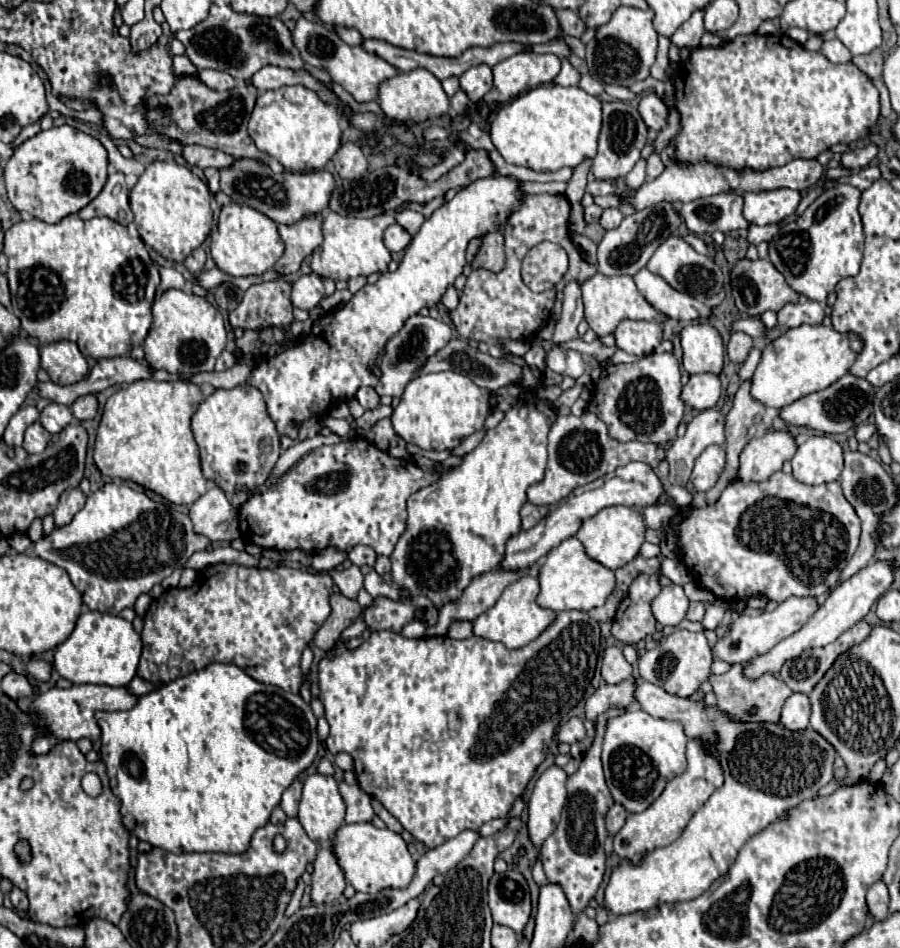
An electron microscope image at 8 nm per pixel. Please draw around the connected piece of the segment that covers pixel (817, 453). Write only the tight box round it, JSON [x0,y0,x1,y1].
[792,435,844,485]

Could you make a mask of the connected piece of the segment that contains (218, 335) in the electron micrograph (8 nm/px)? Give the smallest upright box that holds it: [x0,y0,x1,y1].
[144,289,226,373]

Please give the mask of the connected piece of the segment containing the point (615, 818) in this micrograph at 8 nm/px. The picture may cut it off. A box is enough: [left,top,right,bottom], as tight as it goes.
[606,805,628,837]

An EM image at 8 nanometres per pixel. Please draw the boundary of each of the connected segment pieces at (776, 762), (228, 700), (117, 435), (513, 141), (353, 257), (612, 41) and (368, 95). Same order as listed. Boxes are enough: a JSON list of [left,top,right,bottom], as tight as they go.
[[604,681,836,915],[96,665,318,853],[94,379,208,505],[490,85,602,171],[310,211,396,281],[586,7,658,87],[292,17,398,103]]

